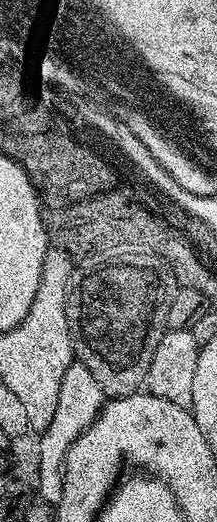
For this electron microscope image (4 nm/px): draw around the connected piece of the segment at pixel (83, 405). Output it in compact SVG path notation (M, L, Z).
M74 361L63 375L60 382L59 399L48 429L40 434L37 441L39 469L37 482L39 481L38 498L47 504L55 505L62 499L63 475L65 457L71 444L77 440L97 419L98 413L104 406L105 396L99 389L98 382L92 376L91 371L79 361Z

